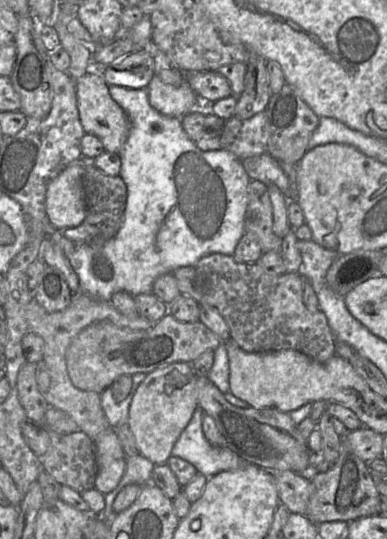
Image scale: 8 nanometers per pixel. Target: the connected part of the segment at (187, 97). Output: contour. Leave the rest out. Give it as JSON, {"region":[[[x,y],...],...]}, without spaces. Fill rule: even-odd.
{"region":[[[154,75],[147,93],[150,105],[165,116],[182,118],[197,107],[206,104],[198,97],[186,80],[180,86],[164,83]]]}

